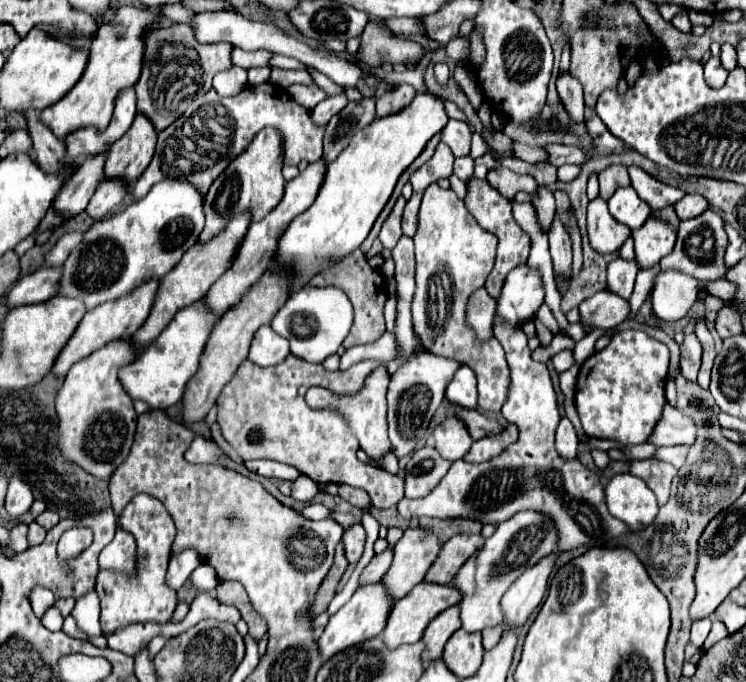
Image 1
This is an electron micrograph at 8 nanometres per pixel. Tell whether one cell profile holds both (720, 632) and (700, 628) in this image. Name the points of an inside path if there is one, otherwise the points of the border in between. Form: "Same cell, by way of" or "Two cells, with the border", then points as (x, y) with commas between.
Two cells, with the border (701, 650), (702, 645), (704, 644), (704, 641), (706, 641), (706, 639), (708, 638), (708, 635), (710, 634), (713, 625), (711, 616)

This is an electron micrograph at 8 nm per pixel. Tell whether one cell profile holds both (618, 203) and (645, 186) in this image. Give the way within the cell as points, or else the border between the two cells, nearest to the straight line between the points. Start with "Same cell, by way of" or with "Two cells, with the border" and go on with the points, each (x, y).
Two cells, with the border (631, 186), (636, 190), (636, 193), (638, 193), (638, 197), (642, 199), (643, 202), (646, 202), (647, 206), (650, 206), (650, 209), (654, 213)

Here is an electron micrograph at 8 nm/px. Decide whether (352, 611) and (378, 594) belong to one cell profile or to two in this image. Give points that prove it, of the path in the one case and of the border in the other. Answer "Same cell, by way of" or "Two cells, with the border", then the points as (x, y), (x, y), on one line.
Same cell, by way of (359, 598)

